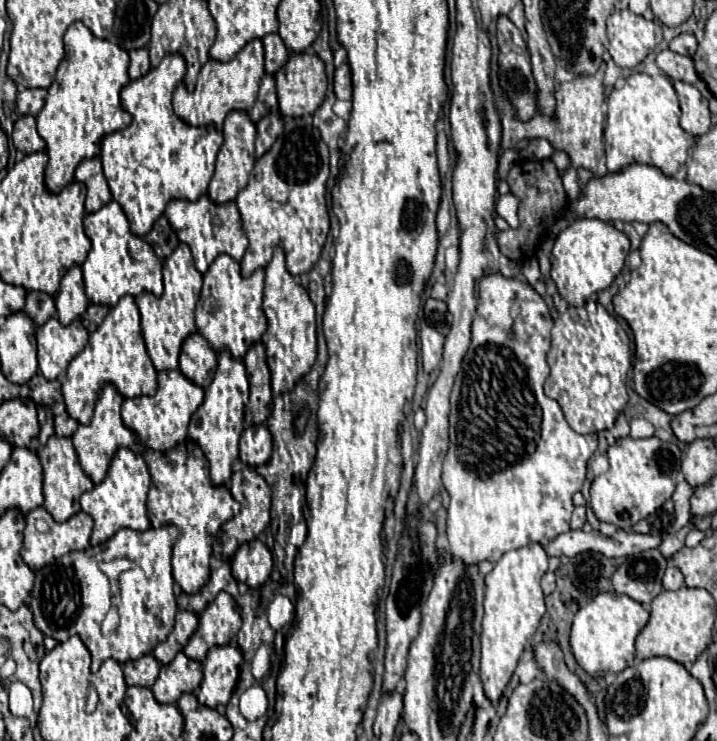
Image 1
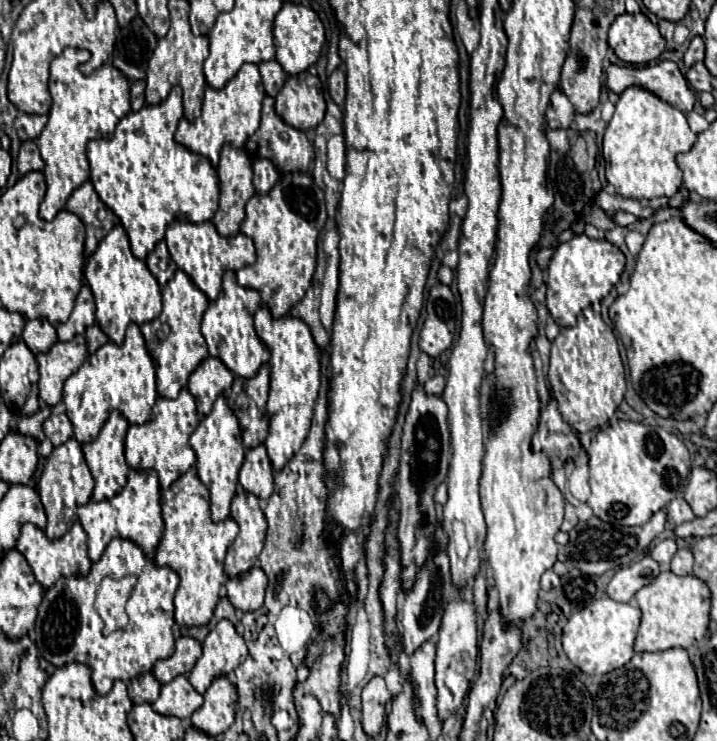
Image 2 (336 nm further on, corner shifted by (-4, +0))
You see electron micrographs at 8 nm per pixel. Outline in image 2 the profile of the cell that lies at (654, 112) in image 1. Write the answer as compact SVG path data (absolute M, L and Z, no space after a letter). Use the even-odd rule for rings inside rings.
M627 87L615 105L613 119L603 135L603 159L607 163L607 181L623 197L655 199L671 197L679 187L683 173L675 161L677 153L689 151L697 135L689 129L685 115L661 101L643 87Z

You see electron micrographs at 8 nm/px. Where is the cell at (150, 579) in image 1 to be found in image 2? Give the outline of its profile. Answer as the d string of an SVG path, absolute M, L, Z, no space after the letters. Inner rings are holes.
M113 539L101 559L91 565L87 575L61 577L51 589L45 591L39 605L35 623L35 643L39 655L53 665L65 665L71 661L87 663L93 669L93 687L99 695L107 695L113 681L129 681L145 671L151 671L157 659L173 655L173 597L179 587L179 575L171 567L159 567L147 557L139 545L129 539ZM135 575L137 583L127 601L129 625L115 635L105 637L103 619L95 609L95 591L103 577L125 577Z

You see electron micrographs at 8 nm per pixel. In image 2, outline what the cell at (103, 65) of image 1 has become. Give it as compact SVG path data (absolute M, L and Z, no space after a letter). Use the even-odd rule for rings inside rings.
M69 47L51 63L49 93L53 97L53 105L49 111L49 121L37 137L37 145L45 161L43 173L47 179L47 193L39 211L45 221L51 221L65 207L67 197L89 179L89 161L85 151L87 143L97 137L113 135L119 119L131 111L129 79L123 77L123 73L119 73L119 69L115 69L111 63L101 65L91 75L81 73L79 67L87 63L89 57L89 51Z

